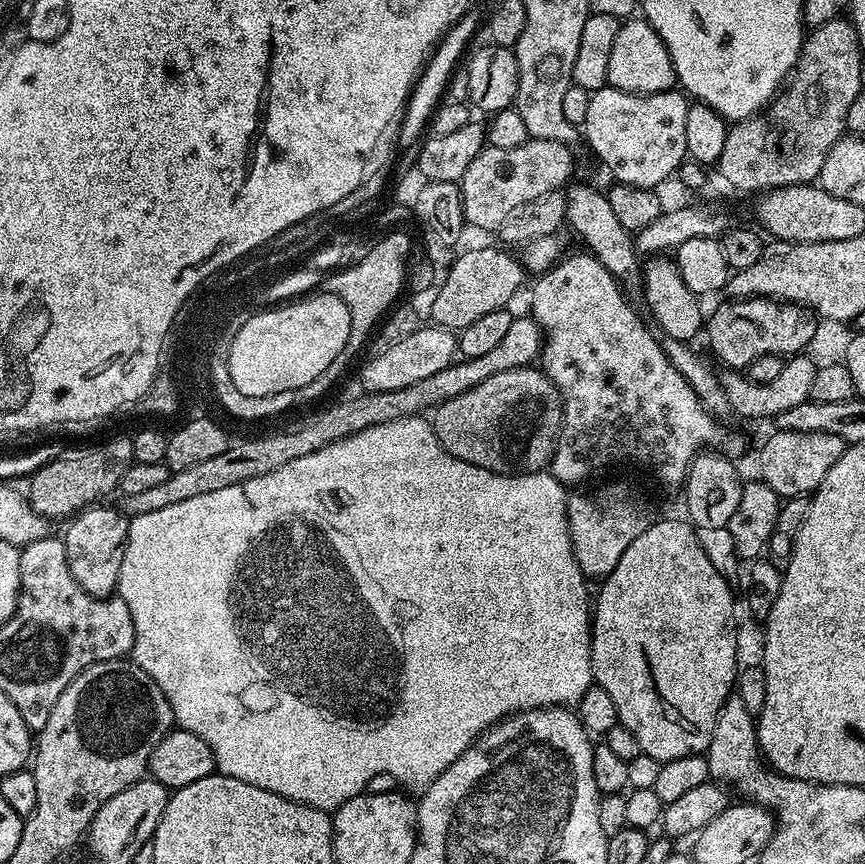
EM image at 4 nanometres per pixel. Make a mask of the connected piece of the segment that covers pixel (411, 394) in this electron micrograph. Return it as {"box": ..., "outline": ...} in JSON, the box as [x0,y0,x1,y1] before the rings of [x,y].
{"box":[122,315,542,517],"outline":[[[517,315],[510,322],[510,331],[498,341],[494,350],[482,354],[479,358],[460,358],[446,370],[438,370],[438,374],[430,374],[430,378],[422,378],[422,382],[414,382],[414,386],[406,386],[402,390],[389,392],[364,392],[353,400],[344,400],[341,404],[332,404],[325,412],[317,414],[313,420],[305,422],[301,428],[293,432],[272,432],[269,436],[256,436],[253,440],[240,440],[229,443],[222,454],[217,454],[207,462],[197,462],[195,466],[186,466],[186,470],[172,472],[158,486],[150,486],[142,494],[124,496],[122,508],[129,517],[150,514],[150,510],[162,510],[165,506],[174,506],[174,502],[186,502],[186,498],[199,498],[202,494],[211,494],[213,490],[222,490],[226,486],[238,486],[238,482],[246,482],[250,478],[258,478],[262,474],[270,474],[270,470],[278,470],[278,466],[286,466],[286,462],[294,462],[294,458],[306,458],[314,450],[327,444],[338,442],[358,430],[366,430],[375,424],[390,422],[407,416],[418,416],[434,410],[442,402],[450,398],[458,398],[458,394],[466,394],[478,382],[486,382],[490,374],[502,374],[502,370],[511,368],[527,368],[532,360],[541,355],[542,333],[539,324],[531,315]]]}

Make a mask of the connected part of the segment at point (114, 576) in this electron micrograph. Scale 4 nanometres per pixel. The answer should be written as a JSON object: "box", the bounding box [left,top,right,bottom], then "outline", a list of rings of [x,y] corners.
{"box":[62,506,129,596],"outline":[[[93,506],[85,508],[83,512],[77,512],[75,516],[67,521],[68,529],[62,533],[66,558],[70,562],[70,572],[84,590],[92,596],[110,596],[117,591],[120,583],[120,571],[122,570],[122,558],[124,547],[128,544],[128,522],[129,517],[119,507],[100,508],[104,506]]]}

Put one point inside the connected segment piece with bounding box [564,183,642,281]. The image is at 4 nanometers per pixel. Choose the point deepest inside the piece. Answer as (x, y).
(589, 213)

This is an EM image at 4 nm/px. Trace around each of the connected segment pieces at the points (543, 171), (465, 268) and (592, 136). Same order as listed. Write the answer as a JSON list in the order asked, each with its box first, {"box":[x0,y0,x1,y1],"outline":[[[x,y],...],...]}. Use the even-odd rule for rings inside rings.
[{"box":[458,138,576,230],"outline":[[[531,138],[522,146],[514,146],[514,150],[485,146],[474,162],[466,166],[466,174],[462,174],[458,182],[465,221],[471,227],[473,224],[476,228],[496,230],[511,212],[518,210],[518,206],[526,206],[526,202],[534,202],[534,198],[561,191],[573,179],[572,171],[576,168],[568,152],[571,151],[565,145]]]},{"box":[431,246,526,330],"outline":[[[500,246],[495,247],[472,248],[461,256],[459,253],[453,259],[445,281],[439,284],[431,297],[432,320],[439,327],[462,330],[478,322],[478,318],[511,305],[510,302],[515,298],[516,291],[524,284],[526,269],[516,256],[512,257],[508,253],[511,251]]]},{"box":[582,86,690,189],"outline":[[[605,86],[590,95],[590,107],[582,125],[582,136],[592,147],[592,152],[612,171],[612,180],[629,184],[635,188],[659,189],[660,183],[669,176],[675,177],[677,168],[688,156],[686,146],[686,114],[690,100],[683,91],[650,92],[637,94],[623,92],[611,86]]]}]

